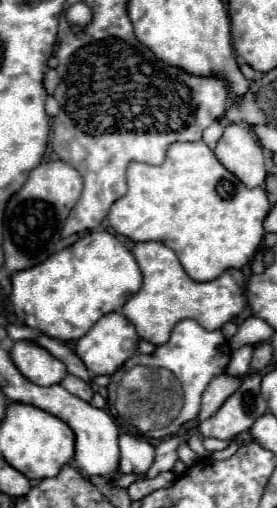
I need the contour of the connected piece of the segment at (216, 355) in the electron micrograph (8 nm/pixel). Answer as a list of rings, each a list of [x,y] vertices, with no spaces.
[[[183,319],[179,321],[173,331],[171,331],[171,337],[167,343],[159,345],[155,353],[151,355],[135,355],[131,357],[123,367],[121,371],[129,371],[129,367],[135,367],[135,365],[147,365],[147,367],[165,367],[169,371],[173,371],[173,375],[177,375],[177,379],[181,379],[181,387],[185,391],[185,407],[181,409],[181,415],[171,423],[169,431],[161,437],[169,437],[169,435],[175,435],[187,421],[193,421],[197,419],[199,415],[199,405],[201,405],[201,393],[205,391],[205,387],[209,385],[209,381],[221,371],[225,371],[227,363],[231,359],[231,347],[227,343],[227,339],[223,337],[223,333],[217,329],[217,331],[205,331],[197,321],[193,319]]]

